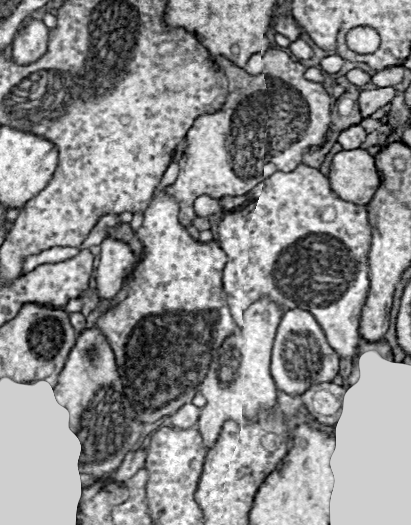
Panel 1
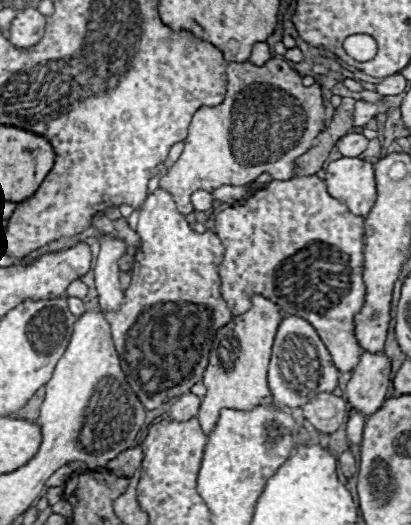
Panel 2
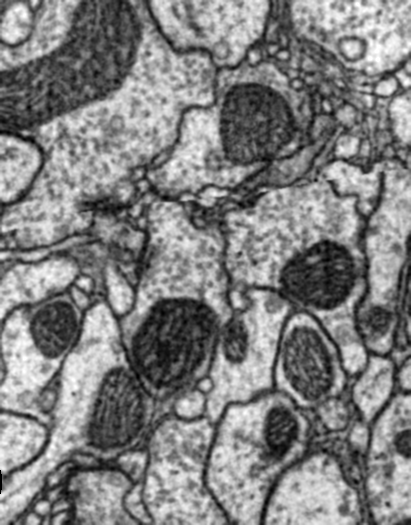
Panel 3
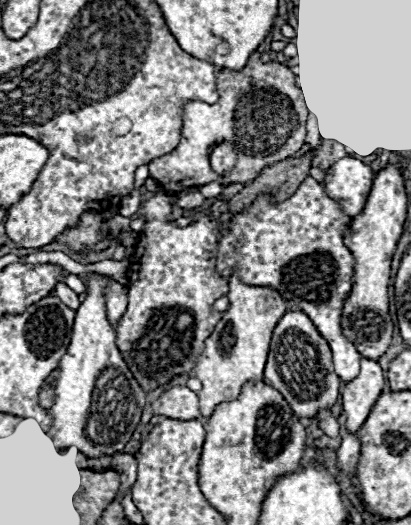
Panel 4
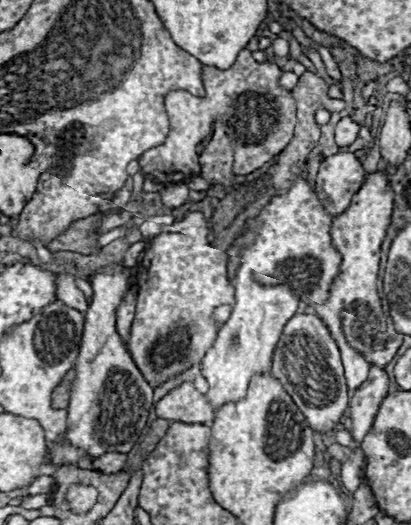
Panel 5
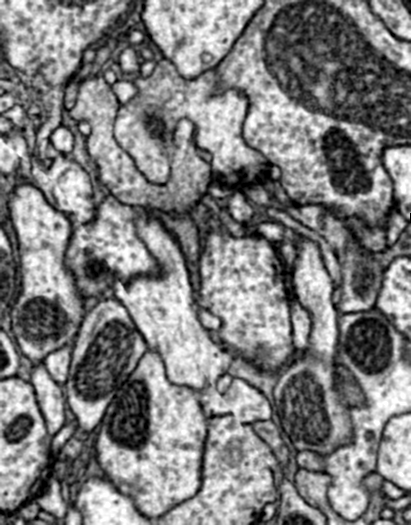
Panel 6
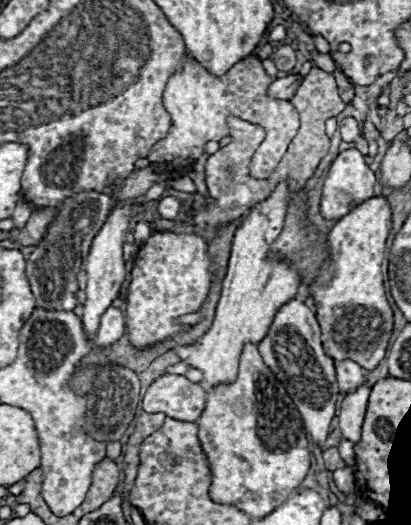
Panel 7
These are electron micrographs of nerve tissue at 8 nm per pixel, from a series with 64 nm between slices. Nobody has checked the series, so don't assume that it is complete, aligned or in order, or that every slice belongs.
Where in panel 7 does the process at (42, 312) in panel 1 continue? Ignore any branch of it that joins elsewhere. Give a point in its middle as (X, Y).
(53, 343)

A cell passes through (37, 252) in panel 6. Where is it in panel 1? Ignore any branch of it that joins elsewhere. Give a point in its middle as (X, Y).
(391, 248)

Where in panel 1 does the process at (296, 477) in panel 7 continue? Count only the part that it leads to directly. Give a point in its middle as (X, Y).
(240, 454)

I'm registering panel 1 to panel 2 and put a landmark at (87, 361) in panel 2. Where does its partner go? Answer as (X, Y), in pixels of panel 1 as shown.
(86, 369)

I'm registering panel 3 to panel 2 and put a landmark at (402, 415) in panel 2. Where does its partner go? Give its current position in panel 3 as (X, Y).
(410, 413)

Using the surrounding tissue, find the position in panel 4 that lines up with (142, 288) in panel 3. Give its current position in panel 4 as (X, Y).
(134, 290)

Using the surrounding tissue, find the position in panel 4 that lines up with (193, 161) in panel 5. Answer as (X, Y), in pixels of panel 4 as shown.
(202, 165)

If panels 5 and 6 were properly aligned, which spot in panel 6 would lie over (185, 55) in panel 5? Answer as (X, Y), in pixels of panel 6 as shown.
(221, 65)

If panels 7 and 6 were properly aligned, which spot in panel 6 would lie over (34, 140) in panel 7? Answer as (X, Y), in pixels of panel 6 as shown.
(381, 146)

